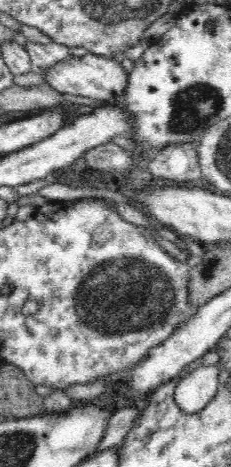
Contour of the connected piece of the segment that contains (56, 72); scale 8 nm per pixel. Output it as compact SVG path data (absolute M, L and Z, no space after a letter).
M87 53L82 57L69 55L56 65L41 70L44 82L61 94L71 94L92 99L93 101L115 101L117 96L126 93L128 74L115 58Z

